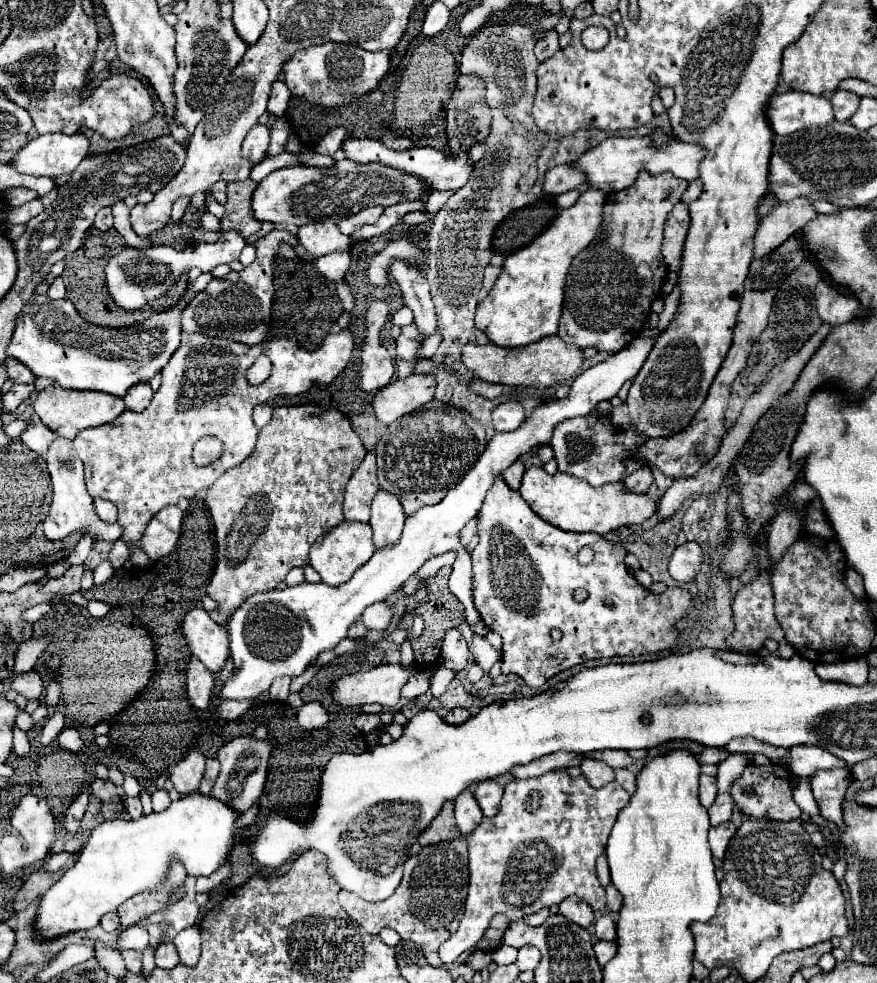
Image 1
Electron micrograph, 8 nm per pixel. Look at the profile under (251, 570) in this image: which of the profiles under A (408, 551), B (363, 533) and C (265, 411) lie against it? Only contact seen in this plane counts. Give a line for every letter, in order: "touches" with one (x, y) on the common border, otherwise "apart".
A: touches (250, 595)
B: touches (318, 537)
C: touches (270, 418)

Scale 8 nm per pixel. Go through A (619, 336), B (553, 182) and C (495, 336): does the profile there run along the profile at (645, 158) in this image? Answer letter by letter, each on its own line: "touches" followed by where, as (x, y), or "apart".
A: touches (650, 174)
B: touches (582, 172)
C: touches (596, 188)

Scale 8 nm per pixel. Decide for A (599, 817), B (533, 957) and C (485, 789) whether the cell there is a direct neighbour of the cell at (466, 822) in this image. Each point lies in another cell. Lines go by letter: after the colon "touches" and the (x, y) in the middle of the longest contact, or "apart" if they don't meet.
A: touches (476, 827)
B: apart
C: touches (477, 802)

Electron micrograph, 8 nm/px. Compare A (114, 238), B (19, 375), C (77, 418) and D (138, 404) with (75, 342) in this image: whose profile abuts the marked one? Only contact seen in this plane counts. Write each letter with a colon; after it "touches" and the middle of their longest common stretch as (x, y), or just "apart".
A: touches (106, 325)
B: touches (23, 364)
C: touches (87, 389)
D: touches (133, 386)

